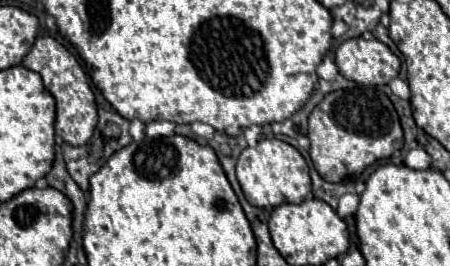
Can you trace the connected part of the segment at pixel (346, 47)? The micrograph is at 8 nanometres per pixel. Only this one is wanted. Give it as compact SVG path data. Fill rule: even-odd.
M353 37L339 45L335 63L343 77L361 85L385 85L399 75L399 57L379 39Z

